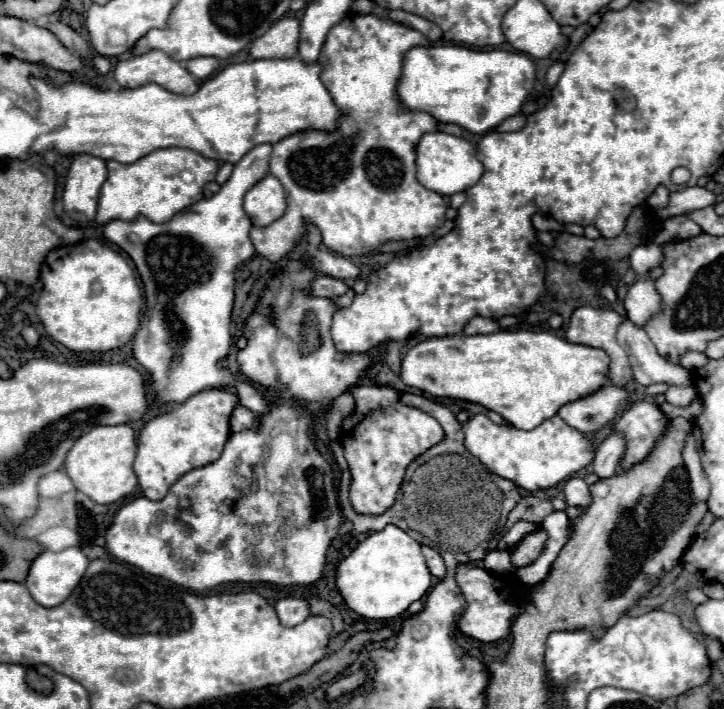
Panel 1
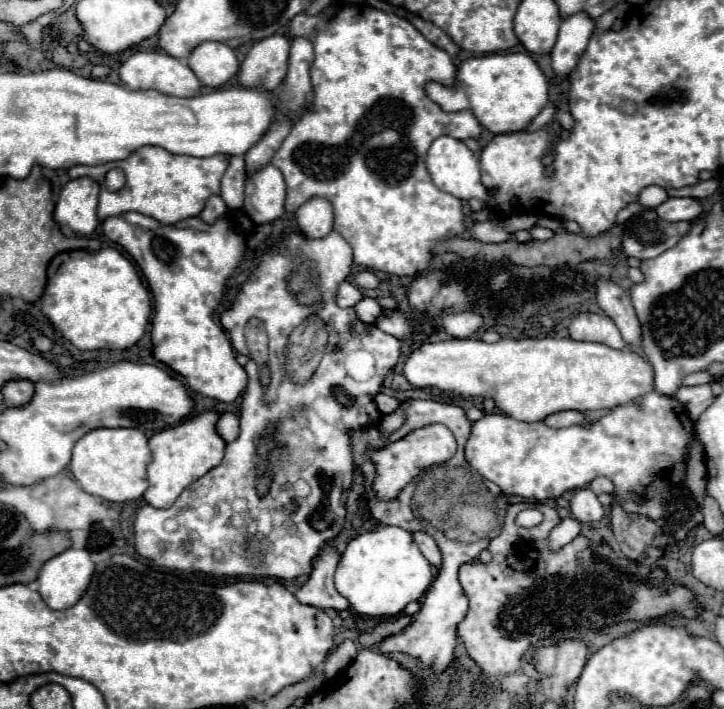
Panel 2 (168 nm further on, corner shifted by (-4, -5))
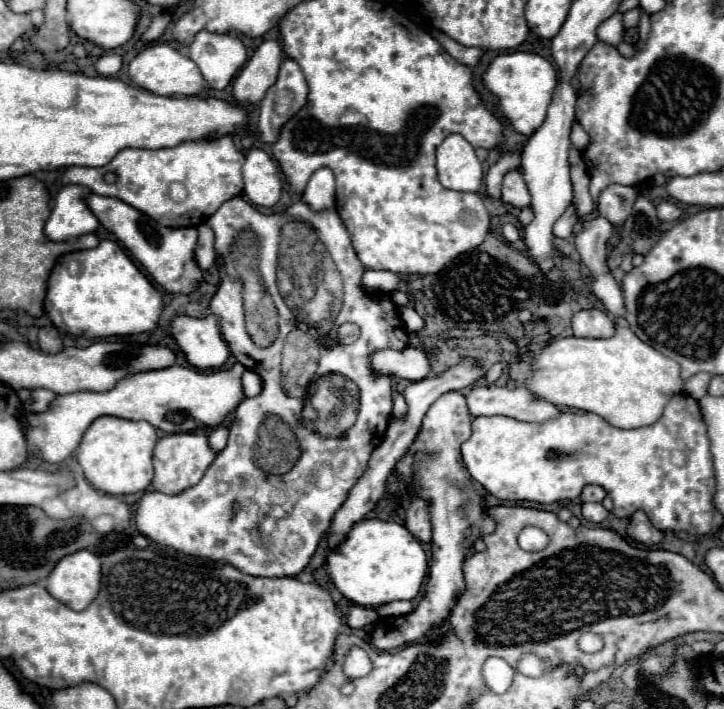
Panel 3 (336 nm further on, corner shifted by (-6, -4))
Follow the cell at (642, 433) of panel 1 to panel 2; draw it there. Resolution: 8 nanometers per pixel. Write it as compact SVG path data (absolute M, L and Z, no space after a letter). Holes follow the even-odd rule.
M652 391L640 401L640 405L616 407L590 425L572 425L564 429L550 429L544 423L524 423L502 413L490 413L472 423L472 435L466 443L466 461L484 479L496 483L504 495L518 495L538 503L544 499L556 499L566 491L582 489L602 475L614 483L616 501L624 507L624 511L660 519L672 491L684 481L688 441L694 437L692 421L682 407L684 405L680 405L674 397L664 397Z

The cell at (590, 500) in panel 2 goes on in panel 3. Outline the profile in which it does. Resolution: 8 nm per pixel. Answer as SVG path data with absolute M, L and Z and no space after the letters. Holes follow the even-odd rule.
M584 502L582 516L584 516L584 520L588 520L592 524L600 524L608 516L608 510L600 502Z

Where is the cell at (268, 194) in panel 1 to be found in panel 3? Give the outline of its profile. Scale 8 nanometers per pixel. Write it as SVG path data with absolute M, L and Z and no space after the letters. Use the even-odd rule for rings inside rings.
M252 148L246 154L246 162L242 166L244 178L244 194L248 200L262 208L272 208L282 194L282 180L272 158L260 150Z

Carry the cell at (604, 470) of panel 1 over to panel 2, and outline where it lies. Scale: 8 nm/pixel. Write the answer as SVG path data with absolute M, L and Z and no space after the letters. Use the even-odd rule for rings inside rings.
M596 477L596 479L590 483L590 489L592 489L596 495L600 495L600 493L612 493L614 485L612 485L612 481L606 479L606 477Z

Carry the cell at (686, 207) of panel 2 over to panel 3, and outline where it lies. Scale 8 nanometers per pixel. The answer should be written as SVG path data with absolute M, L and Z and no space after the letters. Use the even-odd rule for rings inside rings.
M660 202L658 216L662 216L662 220L666 220L666 222L674 222L684 216L684 210L676 202Z

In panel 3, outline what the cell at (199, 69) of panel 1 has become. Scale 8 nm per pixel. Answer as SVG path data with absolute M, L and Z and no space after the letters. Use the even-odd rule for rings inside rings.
M198 32L188 54L214 90L224 90L248 58L246 46L238 36L212 32Z

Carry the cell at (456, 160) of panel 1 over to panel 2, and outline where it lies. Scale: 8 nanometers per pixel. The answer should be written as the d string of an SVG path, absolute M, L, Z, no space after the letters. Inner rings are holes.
M448 135L438 137L430 145L430 149L428 149L426 167L428 167L430 175L432 175L434 185L440 191L450 193L450 195L454 195L454 197L458 197L462 201L478 197L478 199L482 199L489 206L495 204L488 191L484 189L482 181L480 181L480 163L478 163L478 157L460 139L454 139L454 137L448 137Z

